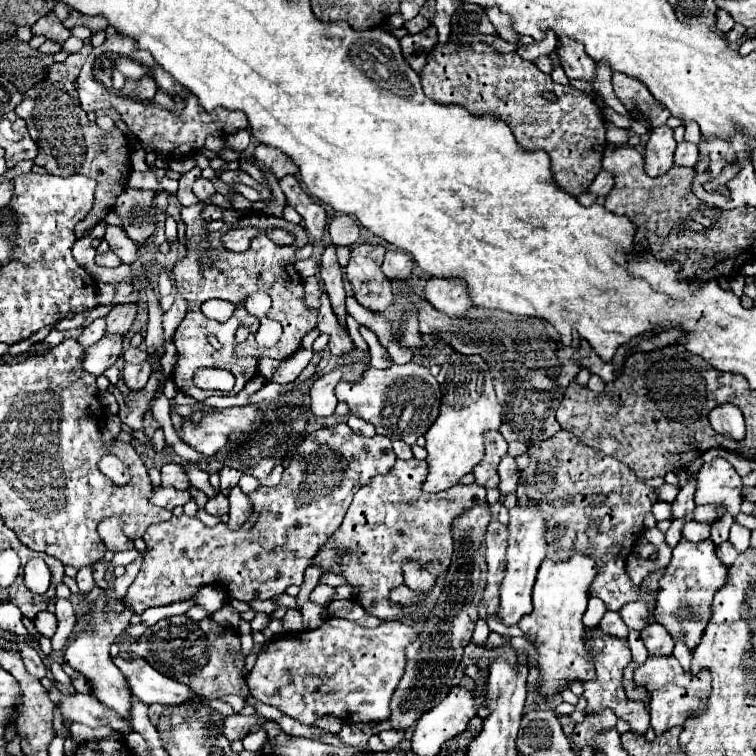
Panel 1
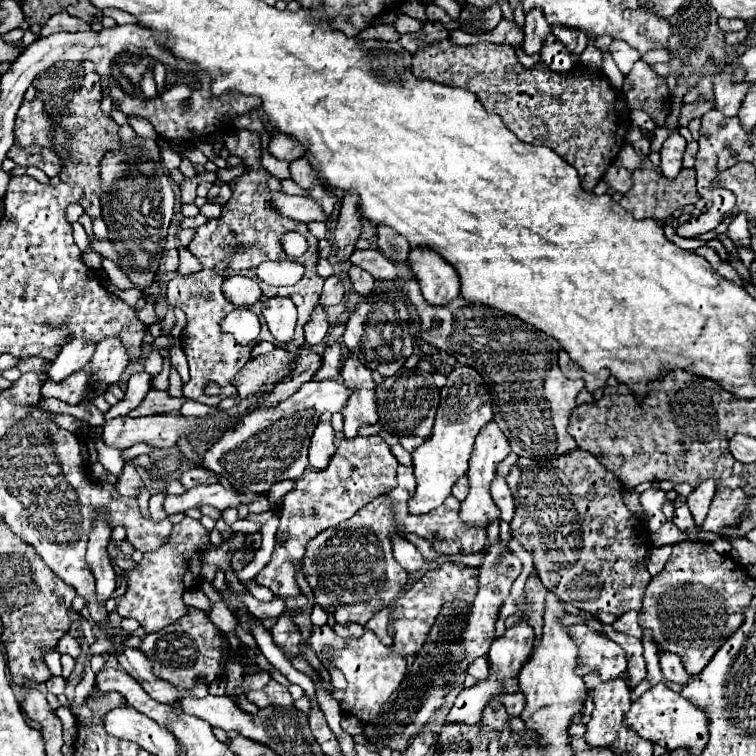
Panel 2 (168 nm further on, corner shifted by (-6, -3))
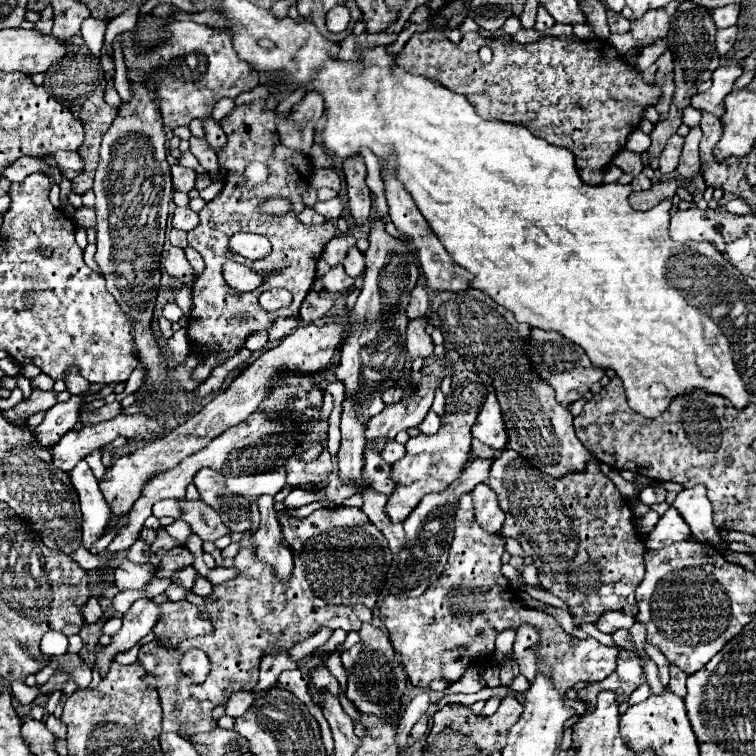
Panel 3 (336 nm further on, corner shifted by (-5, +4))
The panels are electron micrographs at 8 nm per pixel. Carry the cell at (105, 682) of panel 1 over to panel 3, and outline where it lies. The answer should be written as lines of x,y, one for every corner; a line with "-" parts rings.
86,460
76,464
76,468
70,472
70,480
78,492
82,508
82,544
84,548
90,548
102,536
110,520
110,508
98,490
98,480
94,478

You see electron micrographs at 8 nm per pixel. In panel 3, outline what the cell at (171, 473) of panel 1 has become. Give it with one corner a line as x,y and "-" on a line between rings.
202,468
194,476
194,486
198,488
200,498
220,514
222,522
232,532
246,532
252,528
250,520
252,502
242,496
226,492
226,478
222,474
210,468

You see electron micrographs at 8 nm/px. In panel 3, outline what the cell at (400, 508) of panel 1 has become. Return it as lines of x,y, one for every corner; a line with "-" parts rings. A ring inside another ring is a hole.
360,508
316,510
308,518
294,518
294,516
282,514
280,528
294,556
294,572
290,580
286,582
278,580
274,572
270,572
270,566
262,564
254,556
252,536
244,536
240,540
240,552
234,556
234,568
238,570
238,576
220,586
212,586
212,594
206,596
208,606
200,608
198,612
204,620
210,620
214,624
214,632
210,636
180,640
176,646
164,646
160,640
152,640
142,646
138,660
142,660
146,672
154,672
154,676
158,676
158,692
160,692
160,702
164,710
164,720
162,720
164,732
180,734
178,728
182,726
190,734
216,728
216,724
212,722
212,710
224,704
232,692
252,690
256,686
258,664
262,656
288,650
290,646
312,636
320,628
328,628
328,630
342,628
344,632
352,632
352,630
360,630
364,622
370,622
374,602
378,600
378,594
384,588
386,572
392,564
392,552
386,544
386,538
376,526
370,524
368,516
-
190,648
204,650
212,664
208,680
200,686
190,684
190,678
180,672
180,656

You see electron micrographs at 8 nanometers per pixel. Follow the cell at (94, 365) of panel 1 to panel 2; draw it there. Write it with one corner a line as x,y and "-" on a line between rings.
87,363
83,371
75,371
75,375
71,375
71,379
65,379
63,383
43,383
41,395
61,399
69,405
81,403
83,399
87,399
87,395
91,395
91,363

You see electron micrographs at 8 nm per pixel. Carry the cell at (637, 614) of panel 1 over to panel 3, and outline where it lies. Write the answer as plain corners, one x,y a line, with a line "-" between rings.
606,612
604,616
598,618
596,628
600,632
604,632
604,634
612,634
618,628
630,628
632,624
634,624
634,618
632,616
626,616
624,612

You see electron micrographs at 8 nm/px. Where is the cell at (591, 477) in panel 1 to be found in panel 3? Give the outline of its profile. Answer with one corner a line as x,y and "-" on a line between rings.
508,448
494,460
486,484
494,488
498,504
506,512
502,534
520,542
526,556
530,556
538,568
540,586
564,600
574,616
576,628
582,624
594,624
608,610
620,610
630,616
638,614
634,590
644,576
642,556
646,548
636,534
632,510
624,508
624,498
612,480
600,472
596,460
588,462
586,470
580,474
568,474
562,480
552,480
546,474
530,474
530,468
514,468
514,450

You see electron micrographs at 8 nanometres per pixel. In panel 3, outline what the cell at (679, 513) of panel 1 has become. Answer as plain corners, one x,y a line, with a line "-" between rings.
668,508
668,512
660,516
654,530
646,536
646,548
664,548
668,544
688,540
688,536
690,536
688,524
682,520
676,508

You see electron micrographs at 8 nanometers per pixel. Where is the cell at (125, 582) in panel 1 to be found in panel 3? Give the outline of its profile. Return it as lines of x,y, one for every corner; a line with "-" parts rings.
100,450
90,453
85,460
87,461
94,476
100,481
103,478
106,468
102,465

